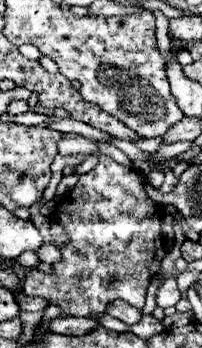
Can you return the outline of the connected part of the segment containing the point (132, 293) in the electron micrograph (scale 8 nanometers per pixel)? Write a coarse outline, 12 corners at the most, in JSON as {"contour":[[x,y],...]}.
{"contour":[[101,156],[58,205],[70,243],[22,291],[62,317],[160,273],[162,211],[144,175]]}

